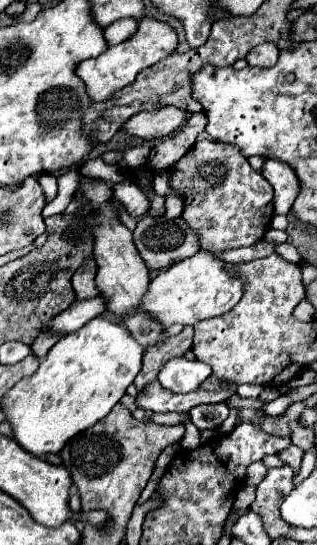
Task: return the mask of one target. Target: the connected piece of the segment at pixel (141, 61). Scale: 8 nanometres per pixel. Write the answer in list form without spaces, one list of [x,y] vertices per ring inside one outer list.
[[[142,18],[142,20],[138,20],[136,32],[128,40],[106,48],[96,58],[78,62],[76,76],[82,78],[82,82],[86,86],[86,94],[94,102],[102,102],[102,100],[106,100],[106,96],[112,96],[114,92],[118,92],[118,88],[124,88],[126,84],[132,84],[136,74],[142,68],[148,68],[150,64],[156,64],[158,60],[162,60],[162,56],[170,56],[176,50],[176,44],[178,44],[178,36],[166,22],[158,22],[158,20],[152,20],[152,18]]]

